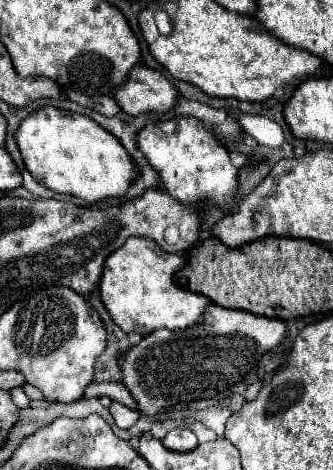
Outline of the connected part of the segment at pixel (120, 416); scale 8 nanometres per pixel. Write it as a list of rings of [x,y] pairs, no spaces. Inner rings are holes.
[[[112,402],[110,405],[110,413],[114,415],[116,423],[122,427],[122,429],[128,429],[134,425],[134,421],[140,417],[138,411],[132,411],[132,409],[126,409],[124,405],[120,405],[118,402]]]

